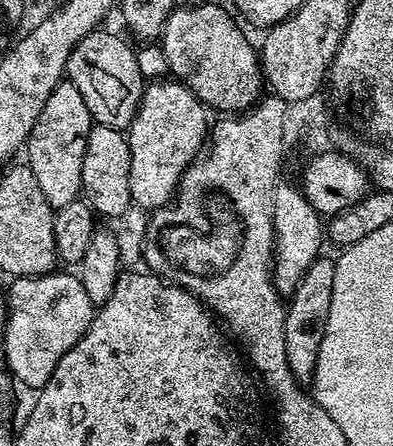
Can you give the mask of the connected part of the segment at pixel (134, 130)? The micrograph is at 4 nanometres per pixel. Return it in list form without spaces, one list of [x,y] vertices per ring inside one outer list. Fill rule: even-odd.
[[[151,81],[144,86],[143,100],[125,134],[129,145],[129,193],[136,208],[144,207],[154,213],[176,198],[179,183],[192,162],[199,158],[209,139],[208,108],[183,83],[178,81]]]

